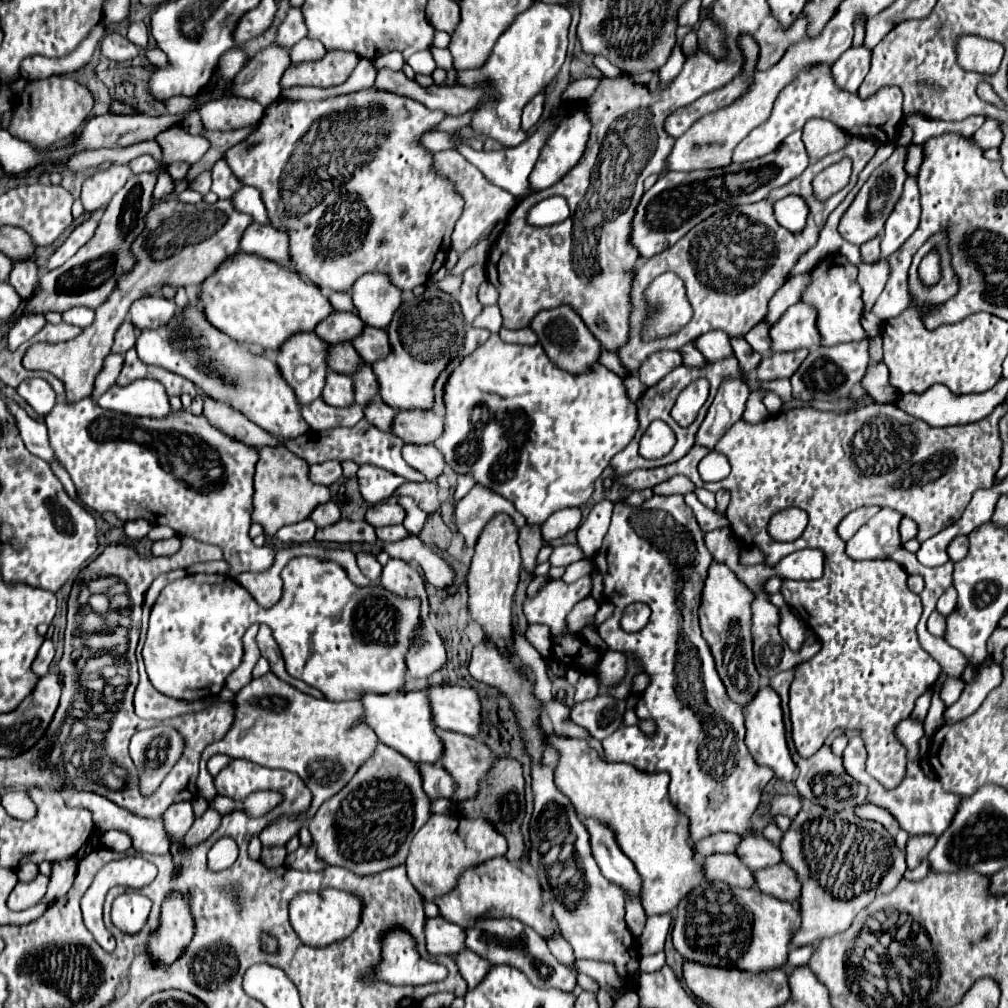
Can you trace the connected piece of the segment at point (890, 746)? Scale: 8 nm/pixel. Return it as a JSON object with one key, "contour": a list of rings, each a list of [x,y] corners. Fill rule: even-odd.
{"contour":[[[874,403],[870,407],[862,407],[862,411],[850,413],[794,409],[770,417],[762,423],[734,423],[730,431],[714,447],[718,453],[724,453],[732,465],[732,473],[718,483],[706,483],[700,479],[698,461],[710,453],[710,449],[702,445],[694,445],[680,461],[670,463],[666,467],[636,469],[626,475],[616,475],[616,481],[632,491],[650,489],[674,475],[686,475],[696,487],[704,487],[708,491],[730,491],[731,499],[726,515],[730,519],[734,536],[748,547],[758,547],[764,553],[766,567],[774,567],[780,559],[798,549],[818,547],[824,551],[826,569],[820,581],[782,579],[780,587],[784,601],[800,613],[808,615],[806,621],[822,643],[822,649],[810,661],[794,669],[794,681],[790,685],[788,707],[792,721],[792,737],[800,757],[814,755],[834,729],[858,729],[864,739],[866,751],[868,747],[874,747],[874,753],[868,751],[866,771],[874,779],[878,779],[886,789],[896,787],[905,776],[907,752],[894,737],[894,727],[898,721],[906,719],[912,713],[916,699],[934,685],[942,669],[930,655],[926,655],[926,651],[922,651],[918,643],[916,623],[922,613],[922,603],[920,597],[912,593],[906,585],[908,573],[891,559],[850,559],[844,551],[844,545],[840,545],[842,541],[836,533],[836,527],[848,513],[872,505],[890,507],[902,513],[904,517],[914,519],[916,523],[920,521],[918,541],[930,539],[942,529],[954,525],[968,507],[972,493],[976,489],[988,489],[992,485],[992,479],[1000,467],[1002,443],[998,437],[998,421],[1004,413],[1006,411],[992,411],[990,417],[976,423],[934,429],[924,421],[906,415],[896,405]],[[786,507],[804,509],[810,521],[806,531],[796,541],[778,543],[766,533],[766,525],[776,511],[782,511]]]}

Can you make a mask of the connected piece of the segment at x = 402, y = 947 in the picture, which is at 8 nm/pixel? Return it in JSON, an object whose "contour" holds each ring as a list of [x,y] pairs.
{"contour":[[[392,931],[384,939],[384,963],[374,971],[376,979],[394,985],[426,985],[446,979],[446,967],[424,961],[404,931]]]}

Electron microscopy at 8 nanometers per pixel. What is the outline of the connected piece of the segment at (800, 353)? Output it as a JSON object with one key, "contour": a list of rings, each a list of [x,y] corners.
{"contour":[[[798,349],[798,351],[790,351],[790,353],[772,353],[766,355],[756,371],[758,381],[774,381],[774,379],[782,379],[782,377],[790,377],[800,363],[806,359],[810,351],[808,349]]]}

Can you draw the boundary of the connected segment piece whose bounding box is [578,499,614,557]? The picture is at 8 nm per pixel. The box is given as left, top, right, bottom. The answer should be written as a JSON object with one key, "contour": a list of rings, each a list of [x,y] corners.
{"contour":[[[608,499],[594,505],[594,509],[586,517],[586,521],[578,527],[578,545],[586,557],[592,557],[600,549],[602,539],[610,525],[612,509],[614,509],[614,505]]]}

